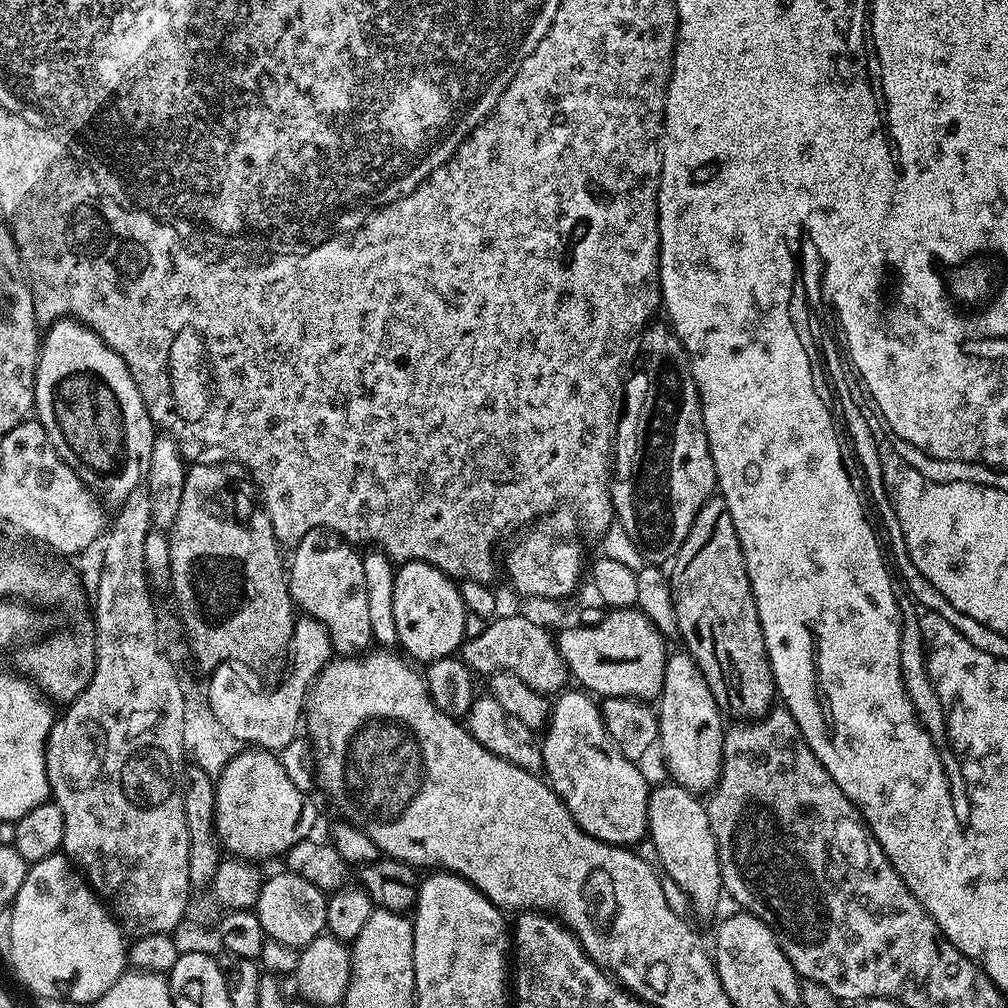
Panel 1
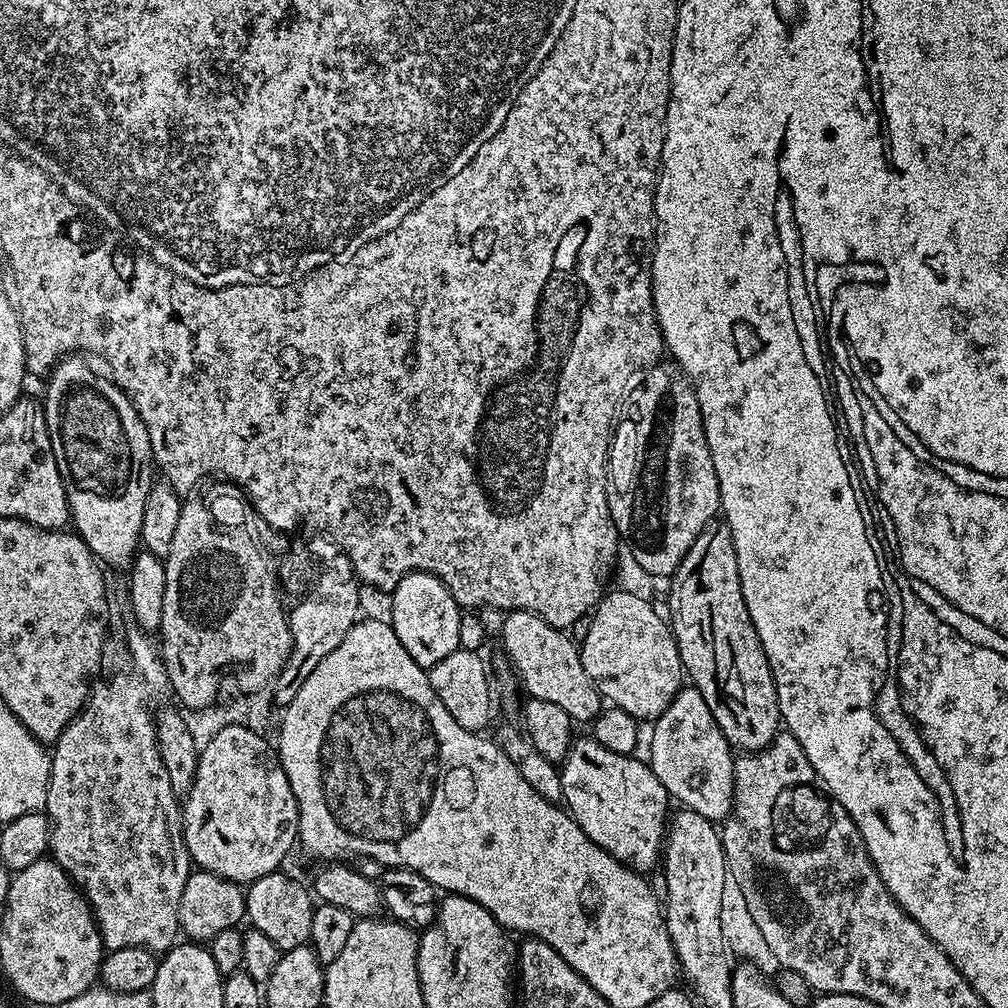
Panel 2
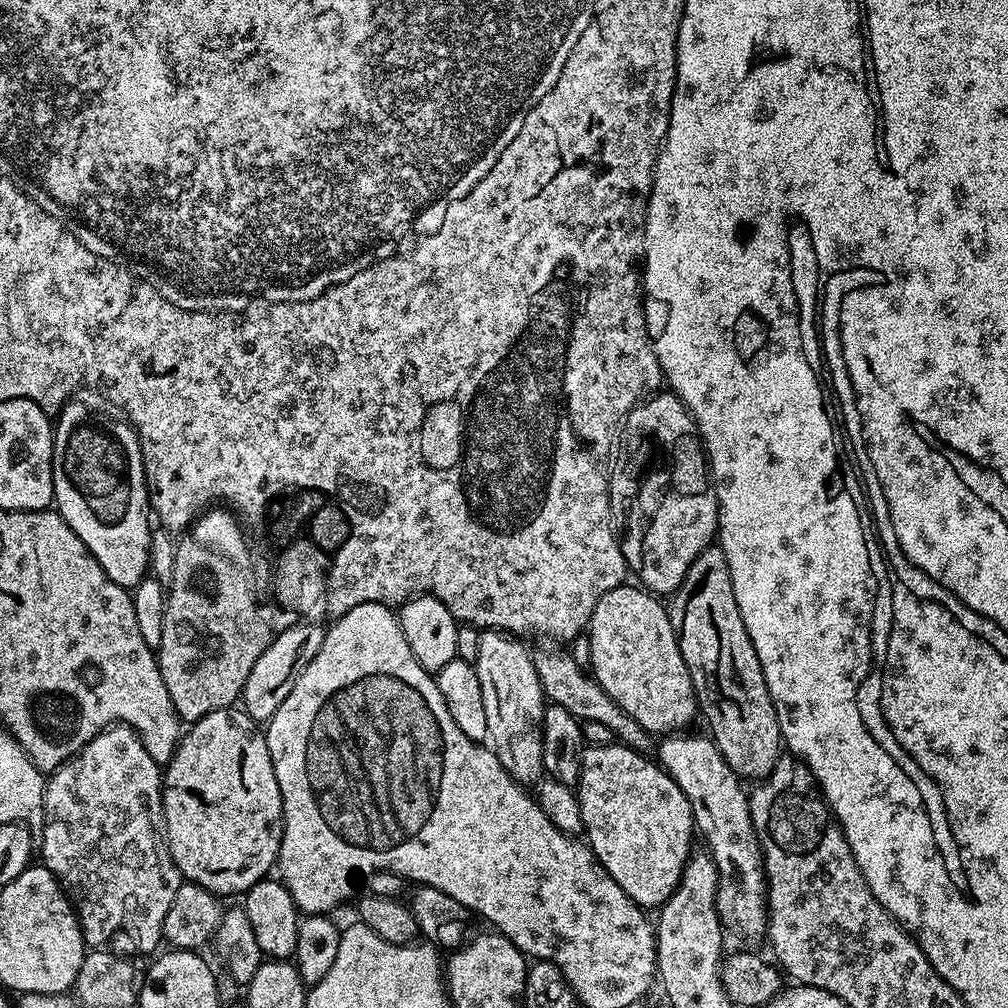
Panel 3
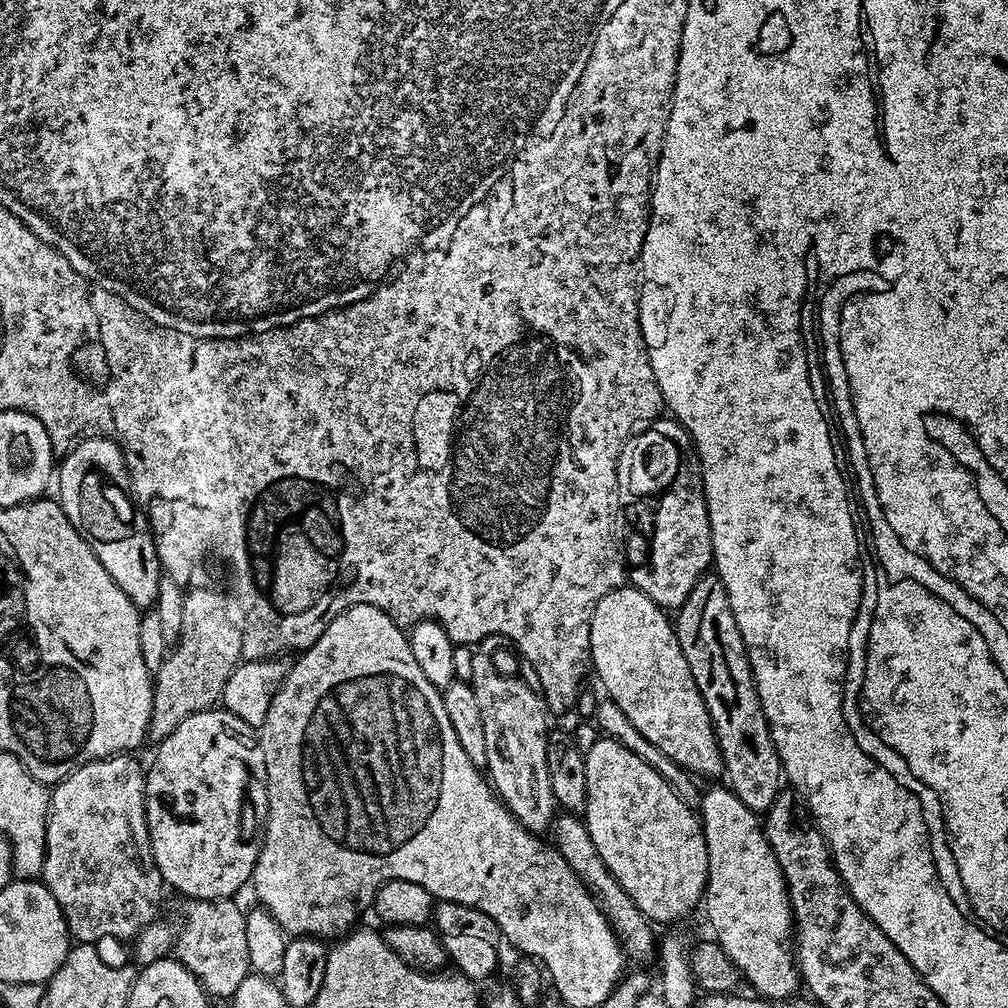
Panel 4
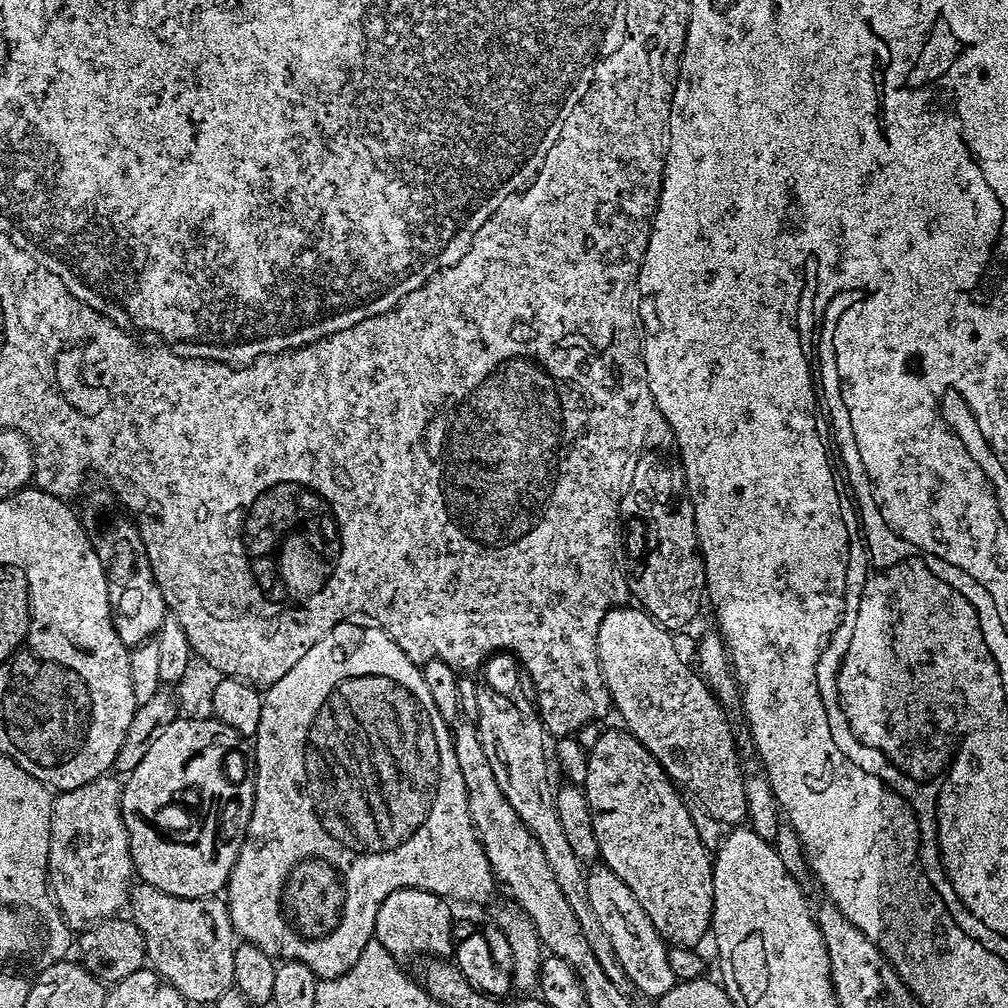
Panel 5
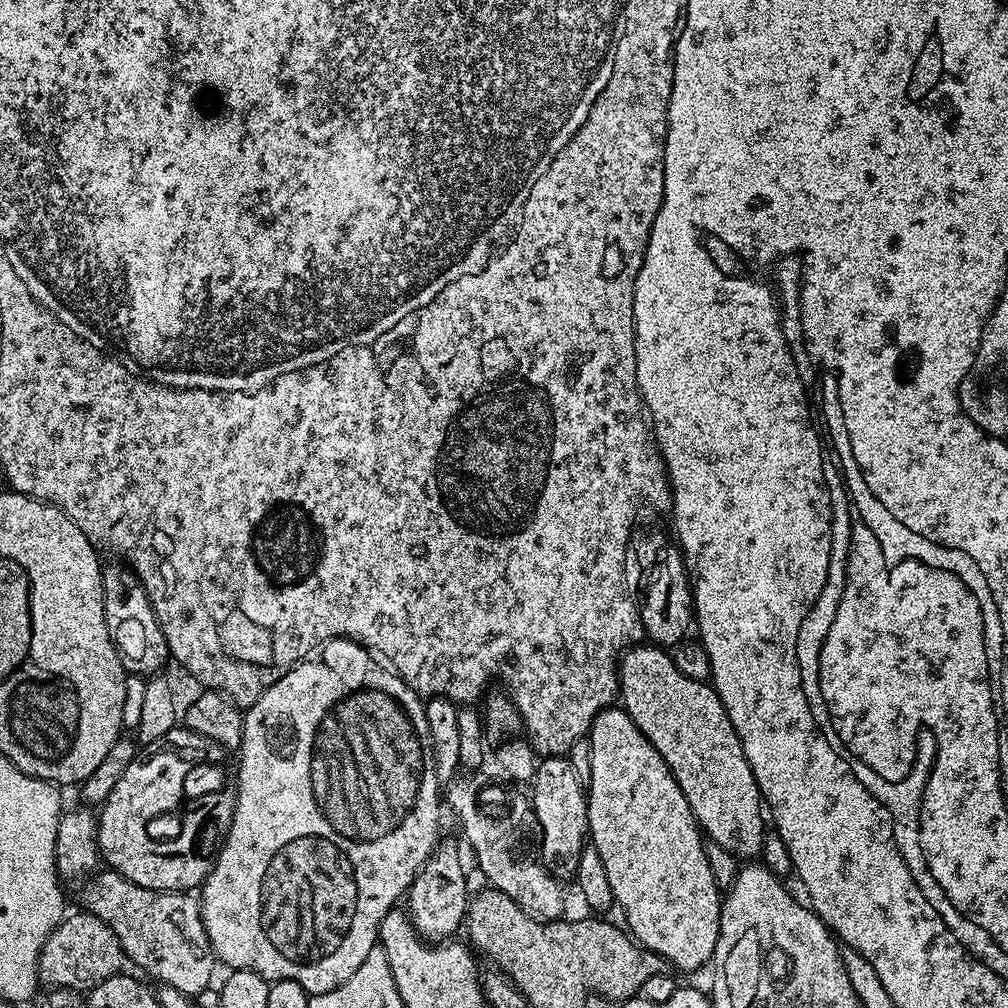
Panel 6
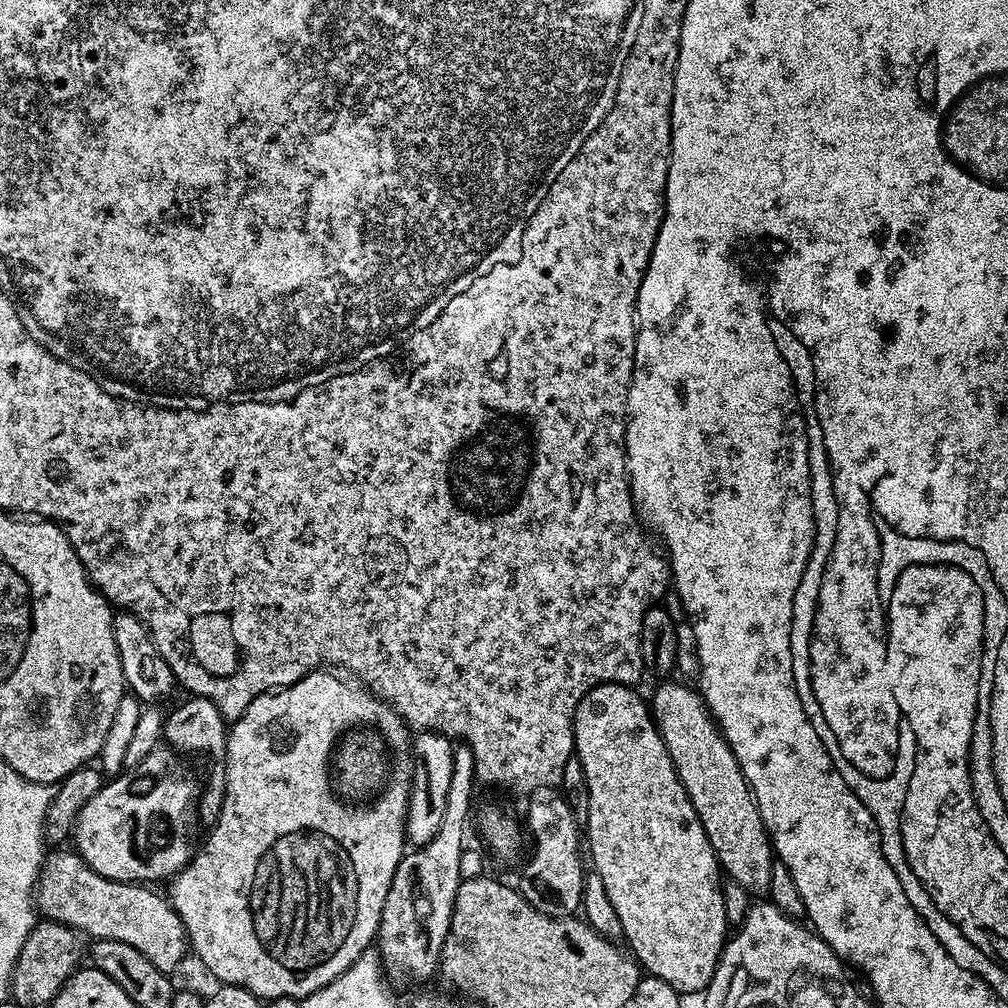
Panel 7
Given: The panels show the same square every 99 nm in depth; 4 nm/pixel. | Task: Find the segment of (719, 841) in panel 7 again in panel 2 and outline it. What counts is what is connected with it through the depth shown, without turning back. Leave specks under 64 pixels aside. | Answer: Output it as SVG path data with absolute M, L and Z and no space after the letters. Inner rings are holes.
M611 592L596 605L592 621L586 628L584 644L582 640L579 645L582 666L586 666L586 674L590 674L594 686L609 705L622 709L637 722L652 722L667 710L685 683L686 673L680 662L678 646L669 621L661 613L661 617L656 613L650 601L643 600L636 592Z

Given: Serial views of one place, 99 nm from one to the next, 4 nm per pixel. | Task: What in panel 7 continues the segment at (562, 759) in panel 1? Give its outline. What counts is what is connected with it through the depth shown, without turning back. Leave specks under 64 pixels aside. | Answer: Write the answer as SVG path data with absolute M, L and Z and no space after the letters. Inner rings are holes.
M597 684L582 698L576 708L576 716L572 720L572 729L576 735L574 756L580 760L585 772L586 786L589 787L589 820L586 827L586 852L592 855L591 867L600 875L606 886L606 894L610 894L610 903L622 922L623 939L628 940L627 947L631 955L642 965L643 971L650 976L662 978L662 982L670 982L674 990L681 994L687 992L703 993L708 983L714 978L714 970L720 961L720 955L730 935L730 925L726 918L724 890L722 887L722 869L716 861L714 850L710 846L710 838L706 838L706 830L702 830L702 822L678 778L672 765L670 754L660 737L660 729L652 718L649 705L636 693L635 687L627 684Z

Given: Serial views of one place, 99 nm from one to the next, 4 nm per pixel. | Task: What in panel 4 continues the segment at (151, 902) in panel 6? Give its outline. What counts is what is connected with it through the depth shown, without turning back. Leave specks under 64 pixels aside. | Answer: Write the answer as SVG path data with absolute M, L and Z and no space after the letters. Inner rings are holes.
M235 899L227 900L188 900L184 908L184 921L178 924L175 933L174 956L179 960L194 978L204 987L204 991L212 998L231 998L246 978L250 969L248 955L246 954L246 922L244 921L245 909L236 905Z

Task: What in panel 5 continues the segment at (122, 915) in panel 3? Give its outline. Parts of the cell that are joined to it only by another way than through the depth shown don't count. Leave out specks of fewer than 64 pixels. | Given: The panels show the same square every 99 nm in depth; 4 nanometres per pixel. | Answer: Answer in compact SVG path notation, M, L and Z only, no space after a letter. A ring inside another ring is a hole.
M112 774L102 775L94 782L86 782L86 786L78 786L69 792L60 792L52 801L48 887L61 916L73 930L84 930L99 921L115 917L123 913L130 904L130 893L134 887L134 869L120 809L122 784L115 778L117 779Z

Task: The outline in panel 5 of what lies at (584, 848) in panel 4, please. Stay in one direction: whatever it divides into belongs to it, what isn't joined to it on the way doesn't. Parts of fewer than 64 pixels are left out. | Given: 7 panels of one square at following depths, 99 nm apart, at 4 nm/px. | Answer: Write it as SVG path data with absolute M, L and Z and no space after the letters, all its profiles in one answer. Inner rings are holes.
M603 862L593 863L586 875L591 909L602 924L605 936L610 938L618 962L626 970L635 991L640 996L652 998L666 994L676 985L678 972L675 967L672 969L672 960L668 957L669 945L658 934L654 922L650 922L646 910L642 910L638 898L634 898L630 886L626 886L626 882L622 882L622 878L618 878L618 874L614 874L614 870L607 868Z

